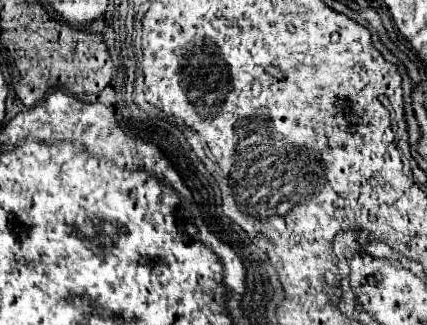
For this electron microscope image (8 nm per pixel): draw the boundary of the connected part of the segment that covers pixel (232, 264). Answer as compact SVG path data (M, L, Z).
M222 243L222 263L223 263L223 280L226 286L234 286L234 293L230 290L230 293L234 295L240 295L240 297L244 296L246 293L246 269L244 269L244 265L242 265L242 261L240 261L239 256L226 245L226 243Z

